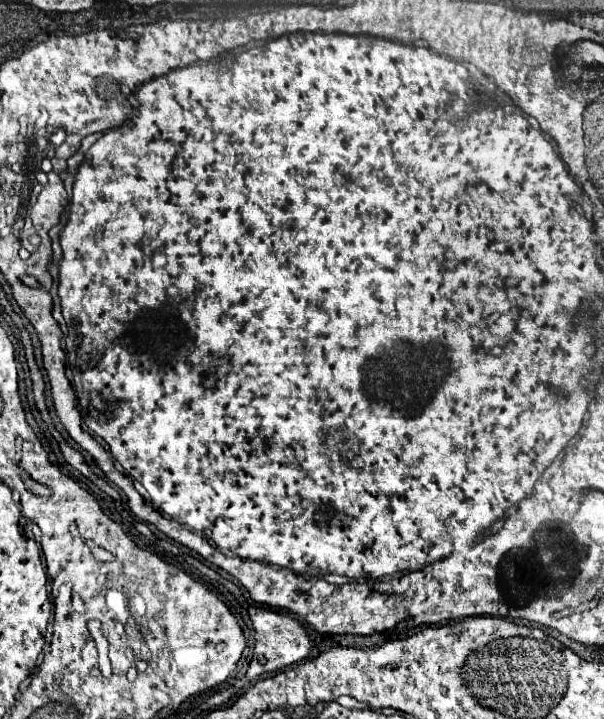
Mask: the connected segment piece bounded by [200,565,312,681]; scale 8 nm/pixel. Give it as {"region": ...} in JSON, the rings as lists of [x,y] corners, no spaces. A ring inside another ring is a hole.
{"region":[[[207,565],[202,566],[200,570],[202,570],[202,574],[206,574],[206,577],[222,584],[232,595],[235,594],[237,601],[241,603],[242,607],[247,610],[250,616],[252,626],[254,626],[254,632],[256,632],[256,646],[254,646],[253,659],[245,675],[248,681],[255,680],[261,674],[282,670],[286,668],[286,666],[290,666],[290,664],[296,664],[306,659],[306,656],[308,656],[310,650],[312,650],[312,642],[310,642],[310,638],[308,638],[304,626],[302,626],[296,618],[292,618],[292,616],[288,616],[288,614],[270,612],[270,610],[266,610],[266,608],[250,605],[246,603],[247,601],[242,595],[241,588],[236,586],[232,581],[224,579],[213,568]]]}

